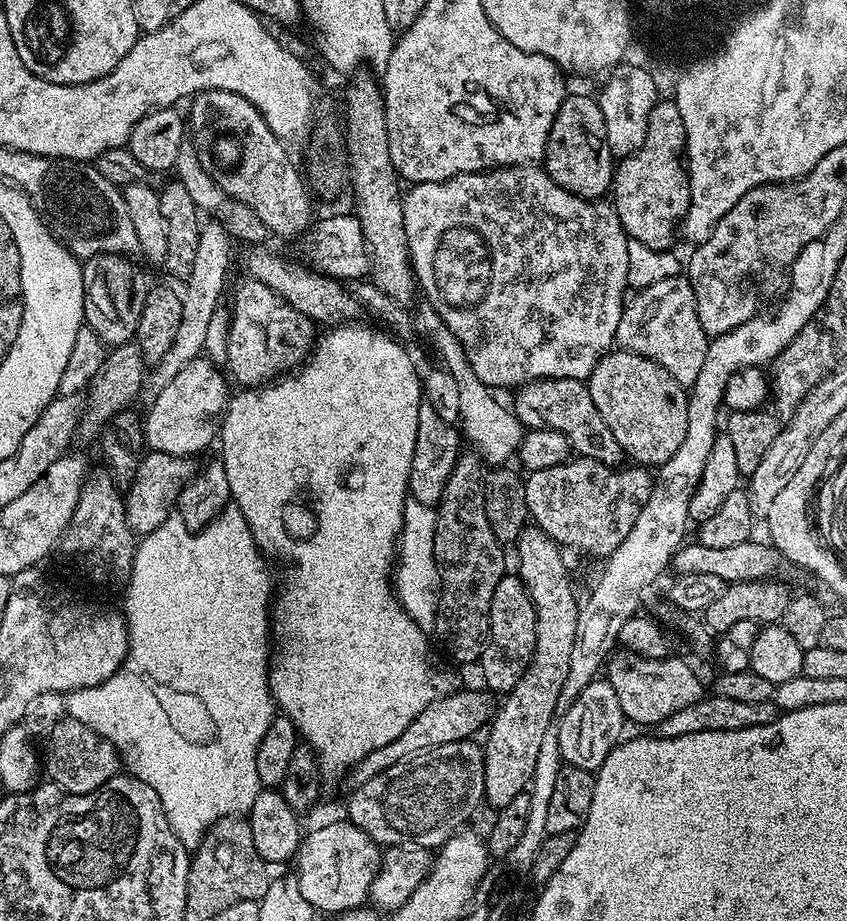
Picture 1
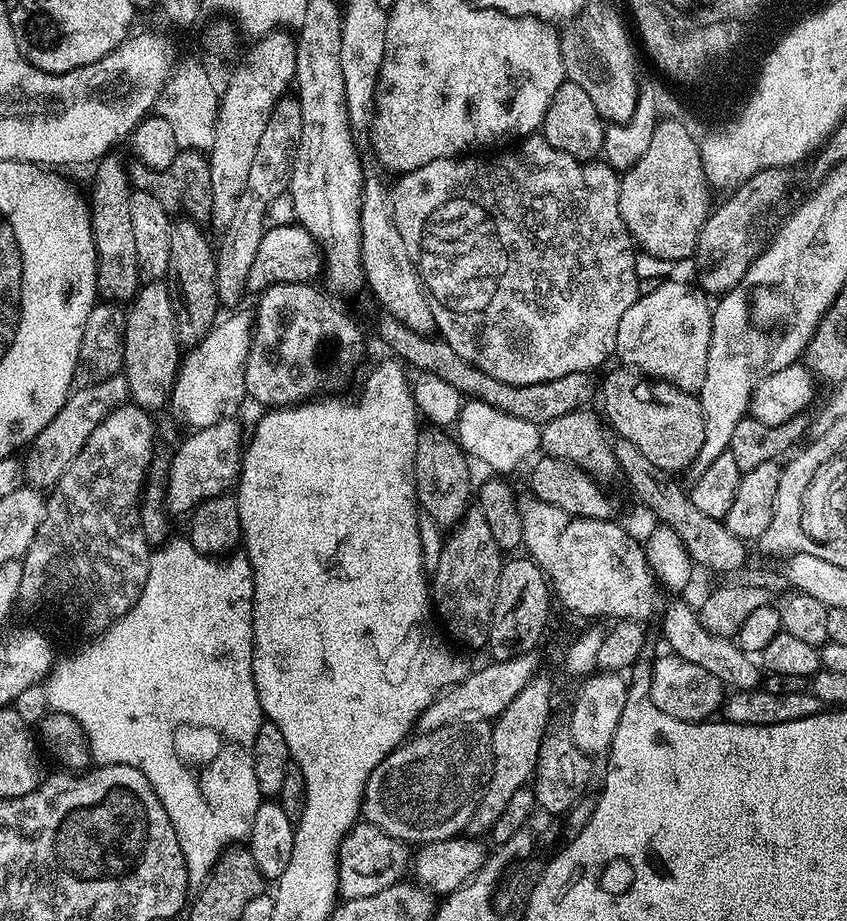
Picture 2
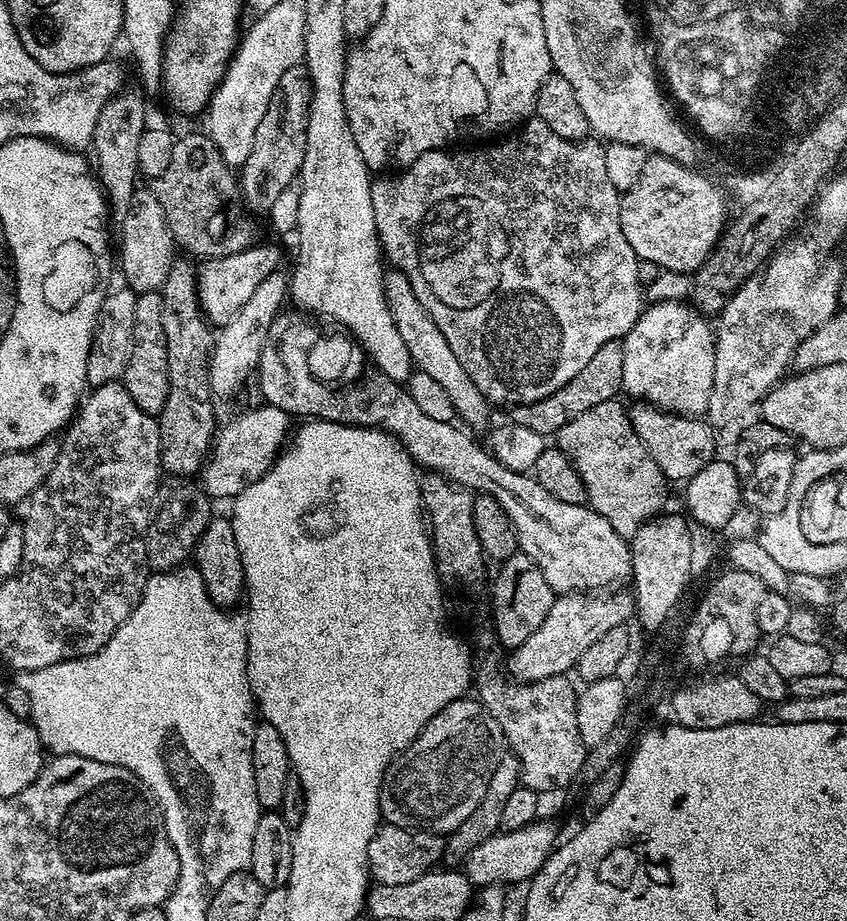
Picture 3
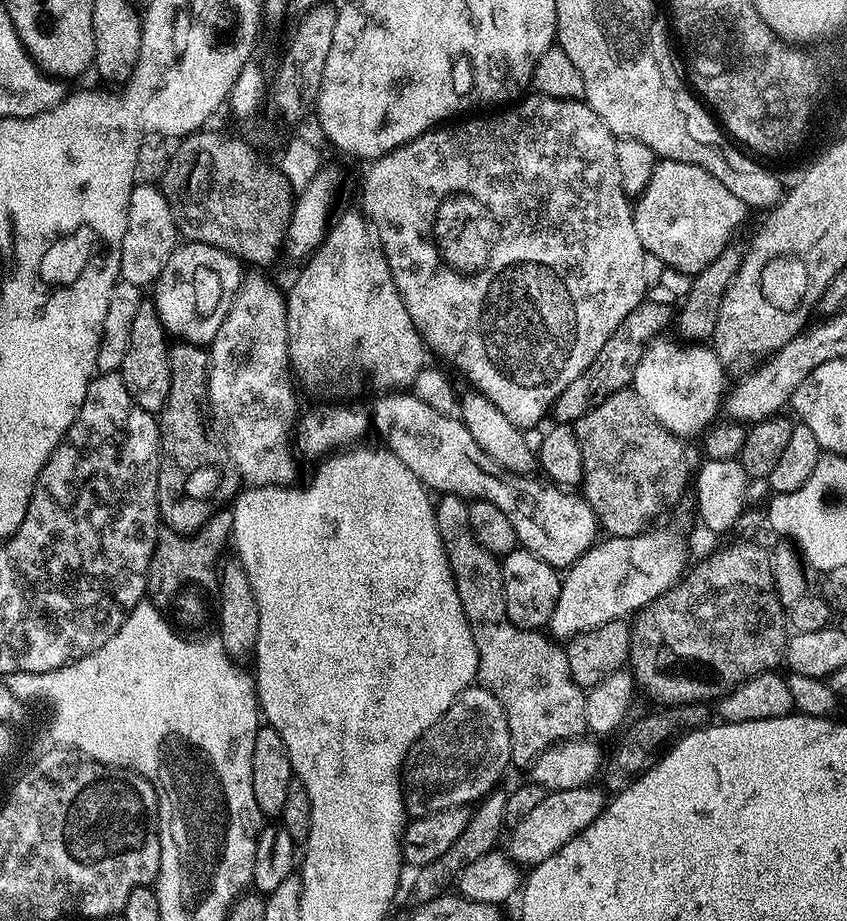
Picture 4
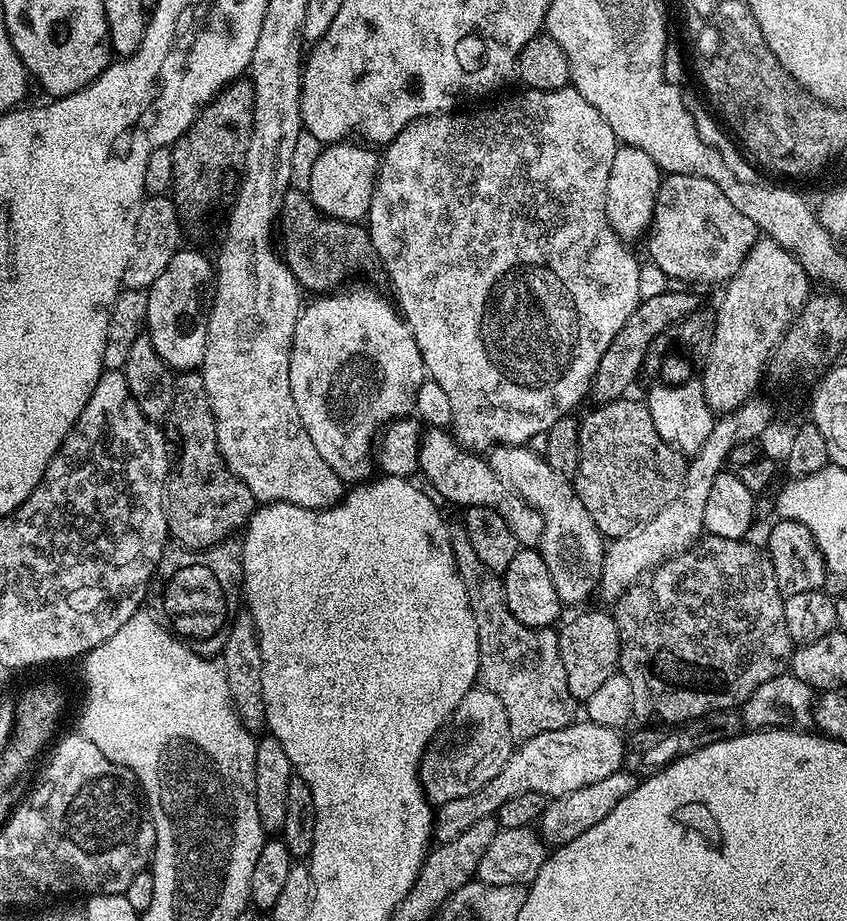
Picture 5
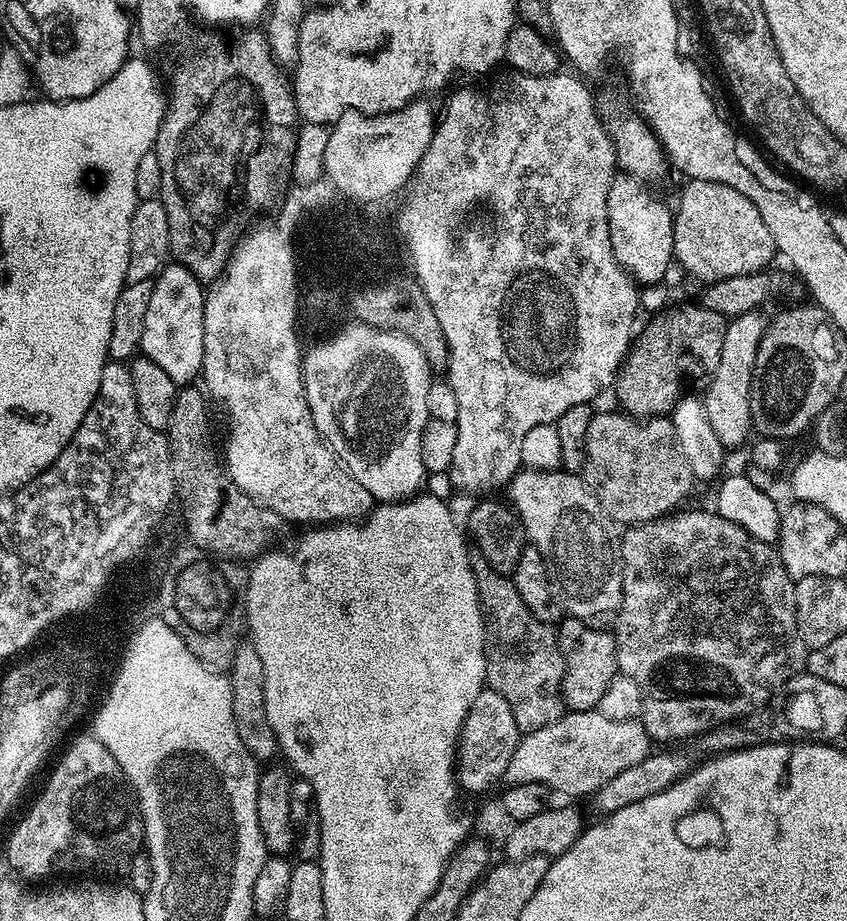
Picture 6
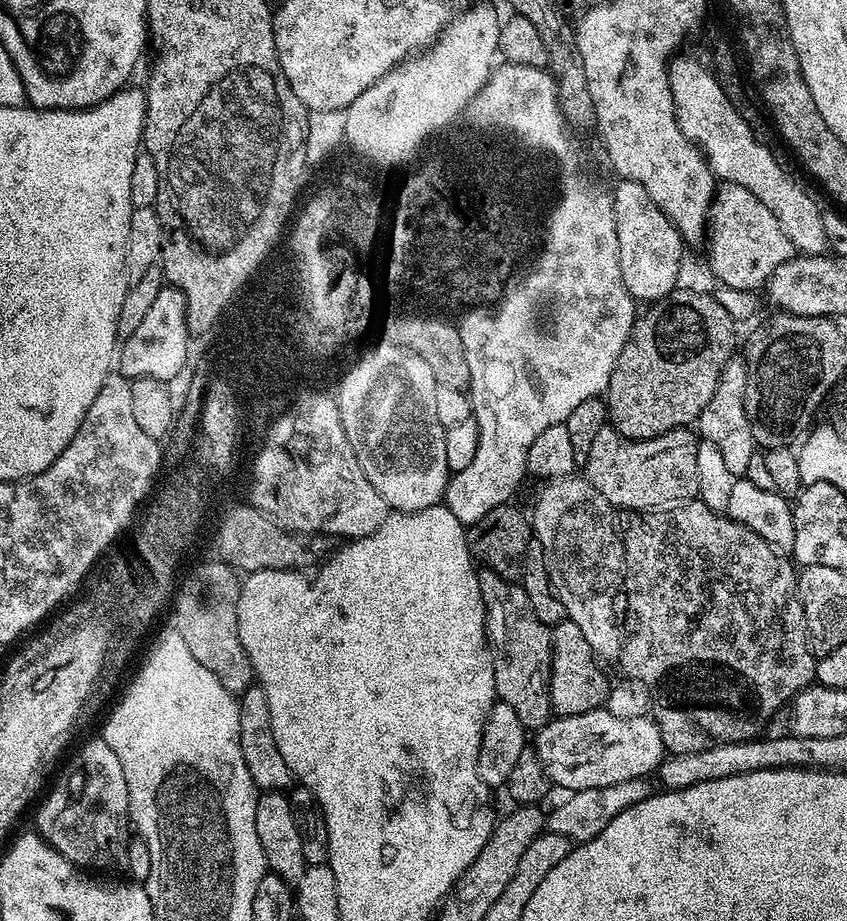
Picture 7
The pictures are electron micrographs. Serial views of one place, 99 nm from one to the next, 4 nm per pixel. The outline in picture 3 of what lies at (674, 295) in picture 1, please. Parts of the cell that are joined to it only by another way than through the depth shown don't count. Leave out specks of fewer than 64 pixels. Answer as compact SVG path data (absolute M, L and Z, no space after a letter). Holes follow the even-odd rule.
M660 300L641 311L638 322L622 338L623 391L663 412L703 417L714 386L716 338L709 317L691 303Z

